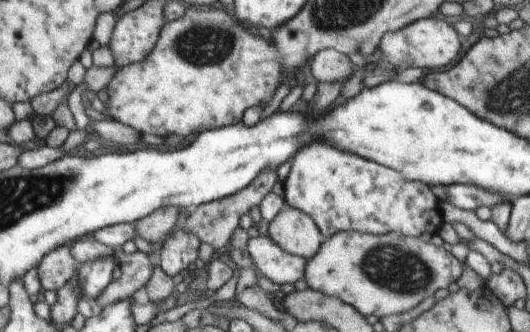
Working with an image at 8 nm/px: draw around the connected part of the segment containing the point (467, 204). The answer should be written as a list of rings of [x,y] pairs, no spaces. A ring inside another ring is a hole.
[[[453,184],[445,187],[448,201],[453,207],[459,207],[459,209],[469,209],[469,211],[475,212],[475,209],[479,209],[481,205],[492,208],[495,204],[507,200],[471,184]]]

